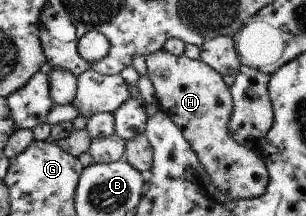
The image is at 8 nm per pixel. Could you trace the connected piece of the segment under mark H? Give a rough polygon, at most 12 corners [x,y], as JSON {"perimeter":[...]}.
{"perimeter":[[145,60],[156,102],[212,185],[260,197],[262,153],[229,131],[233,97],[202,60]]}

